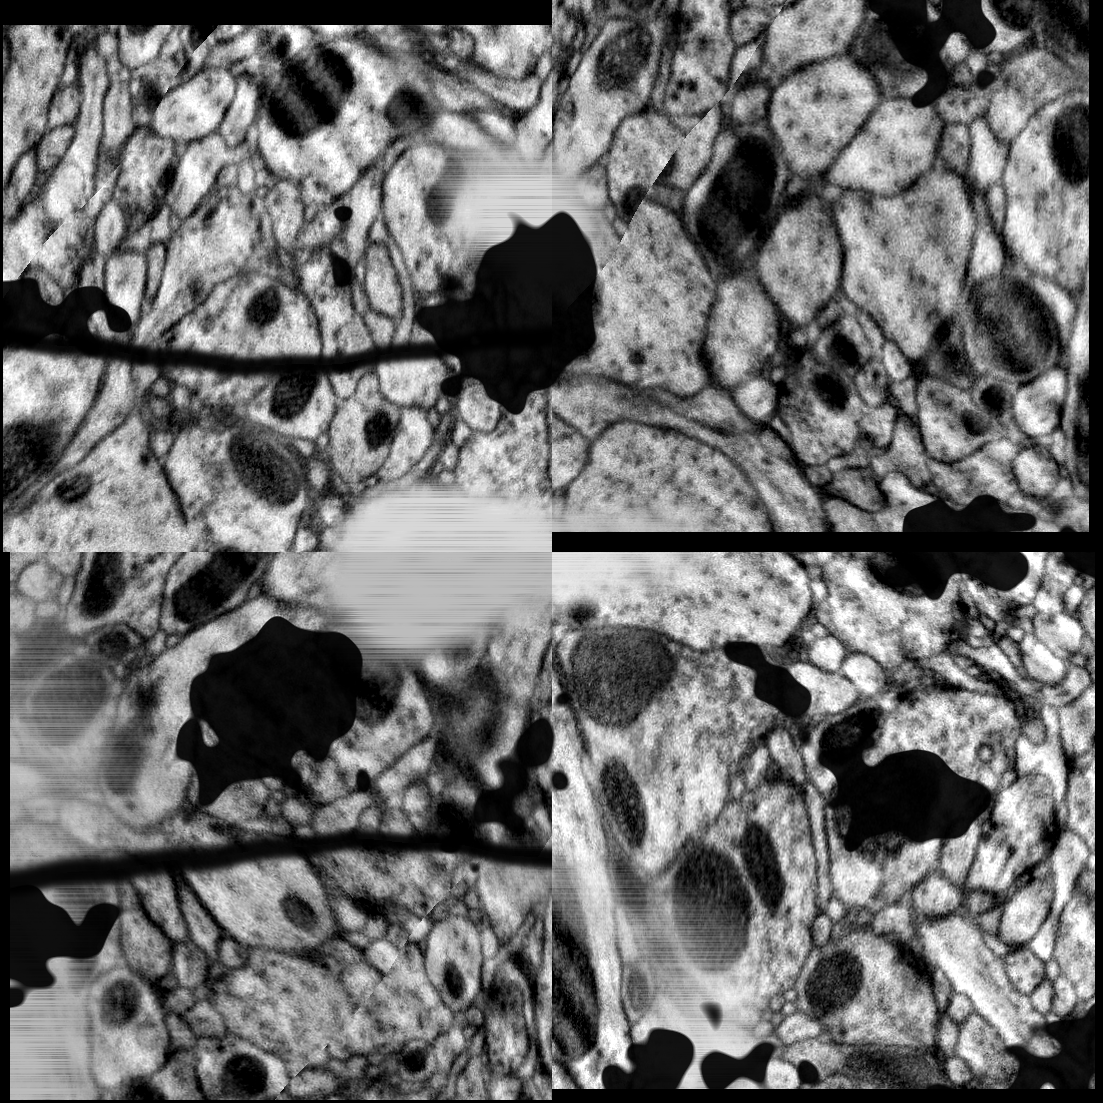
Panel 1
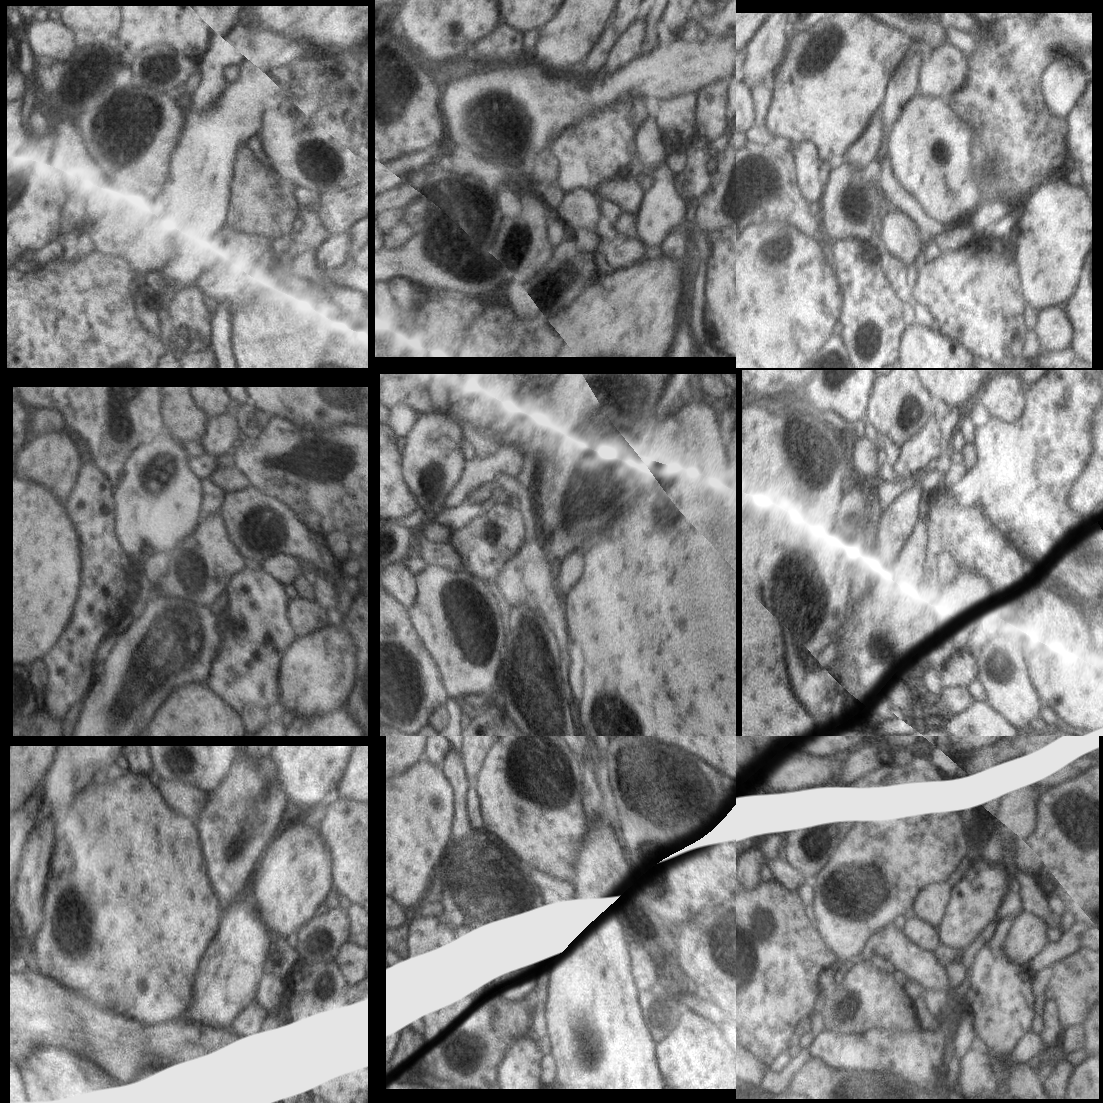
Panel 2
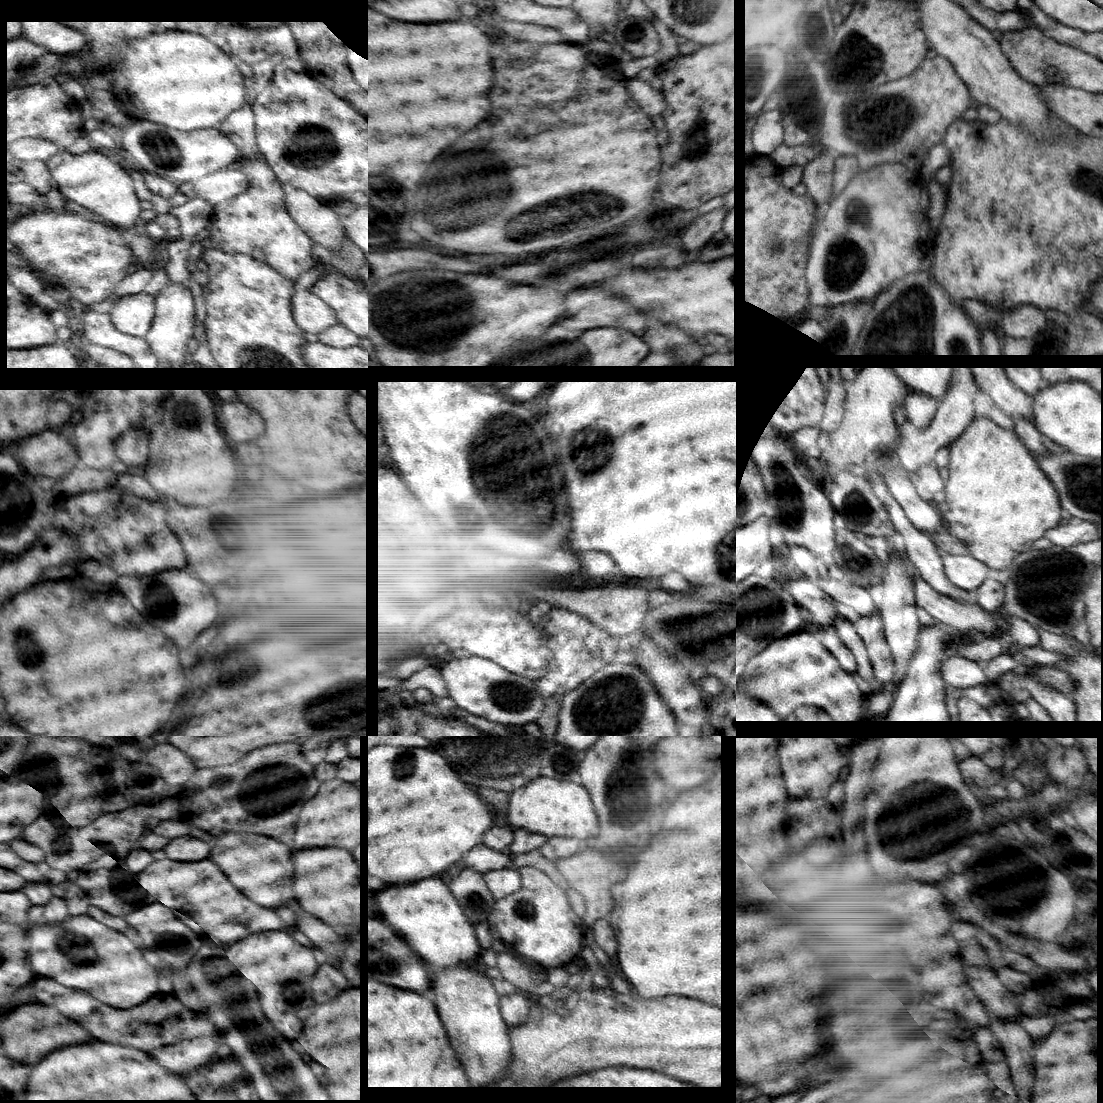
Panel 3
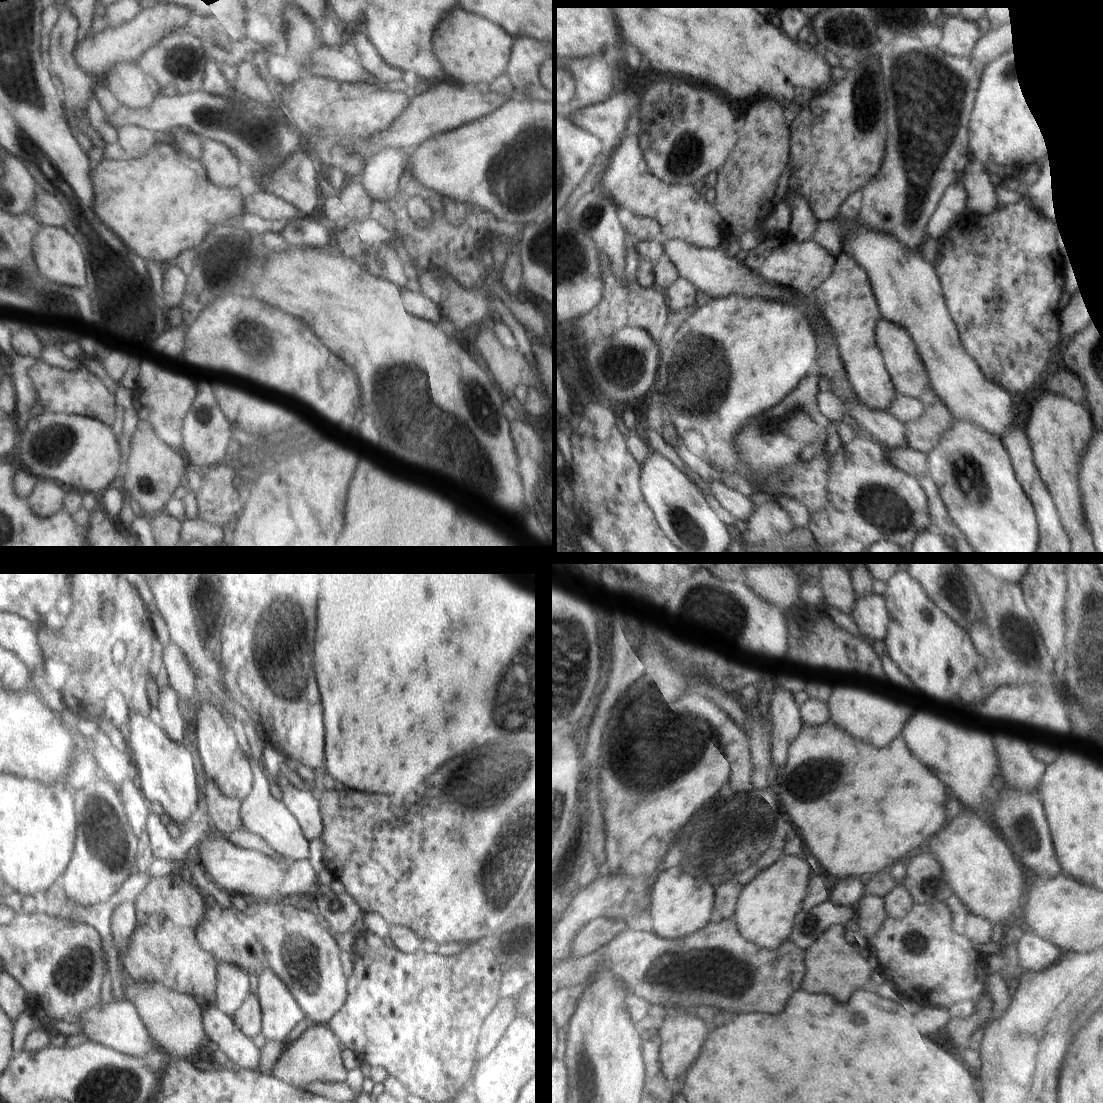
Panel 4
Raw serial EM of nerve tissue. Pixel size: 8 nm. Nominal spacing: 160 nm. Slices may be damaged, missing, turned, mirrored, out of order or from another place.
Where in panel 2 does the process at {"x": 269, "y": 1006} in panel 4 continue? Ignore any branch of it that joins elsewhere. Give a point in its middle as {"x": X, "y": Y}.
{"x": 920, "y": 964}

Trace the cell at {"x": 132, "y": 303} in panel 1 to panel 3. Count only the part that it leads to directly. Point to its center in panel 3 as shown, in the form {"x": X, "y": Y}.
{"x": 1061, "y": 707}

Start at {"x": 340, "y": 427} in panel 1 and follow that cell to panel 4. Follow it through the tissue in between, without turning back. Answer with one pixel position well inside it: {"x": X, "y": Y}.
{"x": 152, "y": 472}

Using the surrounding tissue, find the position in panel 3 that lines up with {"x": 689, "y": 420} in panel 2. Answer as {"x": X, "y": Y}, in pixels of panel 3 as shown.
{"x": 563, "y": 400}

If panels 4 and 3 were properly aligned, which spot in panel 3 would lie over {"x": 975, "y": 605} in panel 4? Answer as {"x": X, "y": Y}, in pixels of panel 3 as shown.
{"x": 195, "y": 955}

